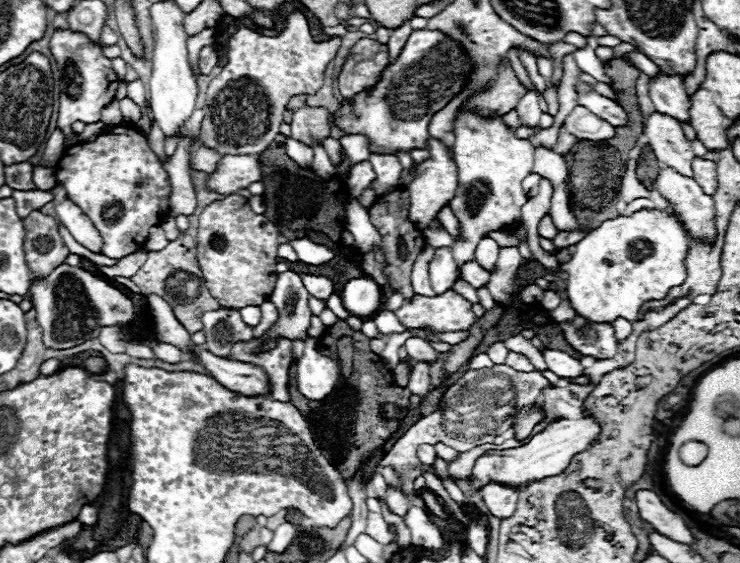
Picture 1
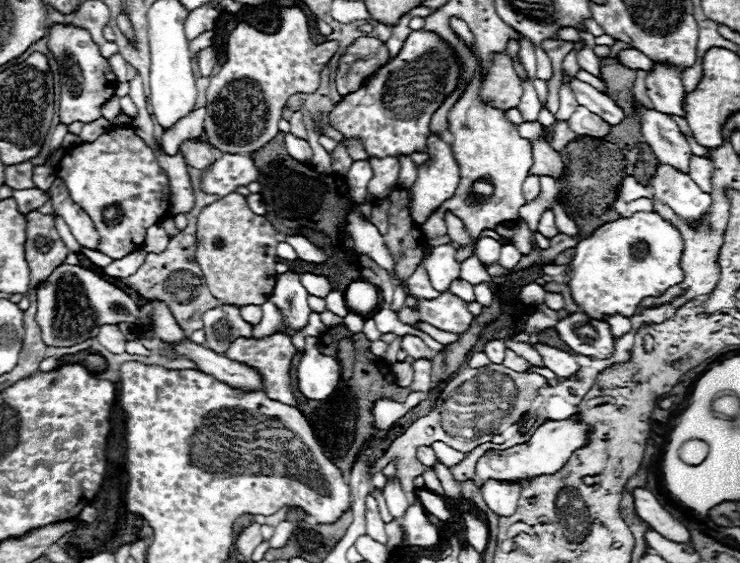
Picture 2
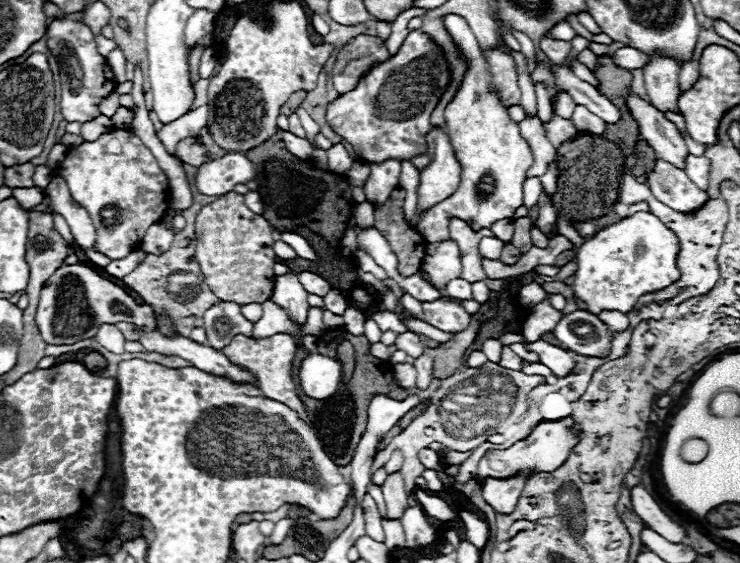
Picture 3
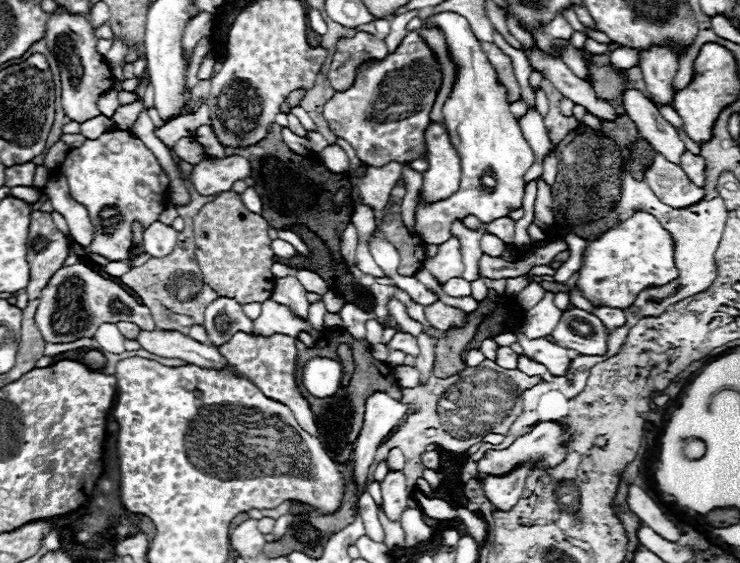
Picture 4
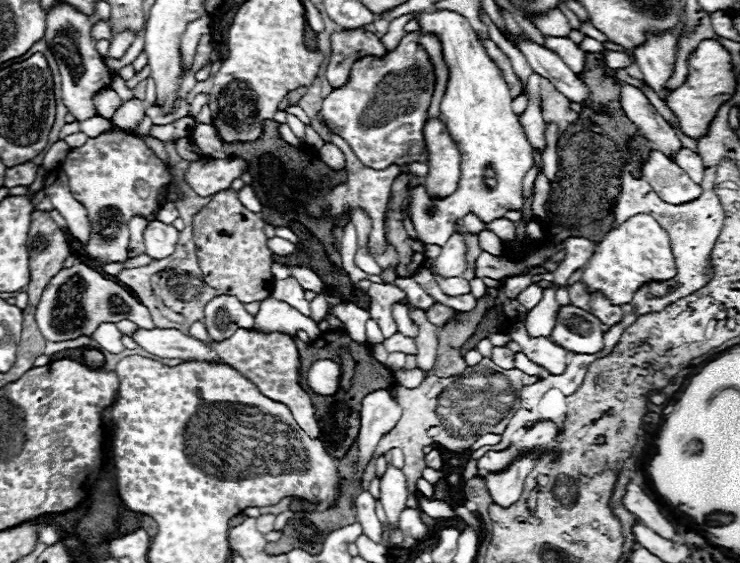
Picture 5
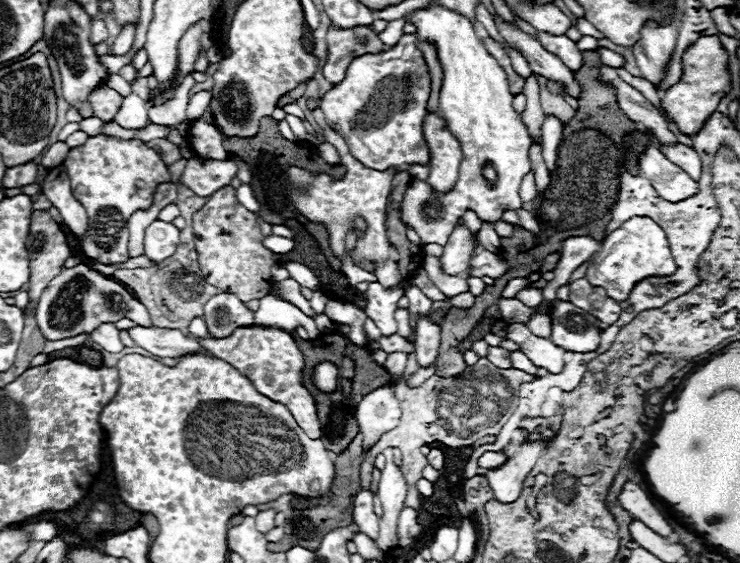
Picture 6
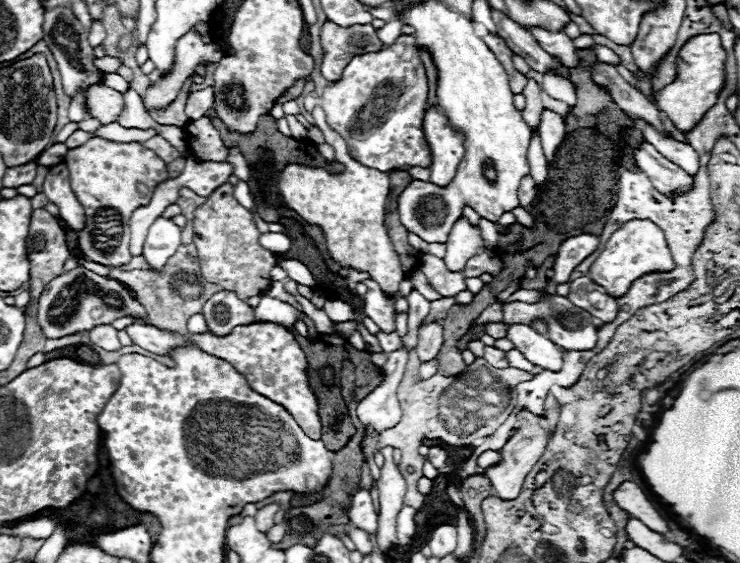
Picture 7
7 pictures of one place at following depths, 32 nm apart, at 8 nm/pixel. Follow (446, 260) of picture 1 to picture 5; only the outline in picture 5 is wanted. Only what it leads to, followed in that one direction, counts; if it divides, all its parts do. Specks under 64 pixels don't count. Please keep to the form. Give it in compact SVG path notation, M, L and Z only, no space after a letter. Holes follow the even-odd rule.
M452 234L450 240L442 246L442 252L434 258L434 268L440 276L450 278L450 276L460 276L466 270L466 260L464 260L464 242L460 234Z

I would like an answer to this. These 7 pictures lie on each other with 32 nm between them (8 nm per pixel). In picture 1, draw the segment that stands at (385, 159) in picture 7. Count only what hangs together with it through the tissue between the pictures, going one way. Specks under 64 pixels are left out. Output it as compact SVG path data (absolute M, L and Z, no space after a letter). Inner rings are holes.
M414 30L400 56L382 72L382 80L376 88L370 94L362 92L356 98L354 108L344 104L344 108L336 114L334 124L344 128L346 134L366 134L372 142L374 154L396 154L398 150L410 152L412 148L426 148L430 138L430 118L466 88L472 72L474 64L466 56L462 44L440 30Z

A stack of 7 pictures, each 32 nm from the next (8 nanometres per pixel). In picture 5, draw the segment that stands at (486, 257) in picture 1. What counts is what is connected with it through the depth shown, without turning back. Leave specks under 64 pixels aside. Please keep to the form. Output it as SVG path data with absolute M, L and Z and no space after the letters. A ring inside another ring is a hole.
M484 230L484 232L480 232L480 248L492 256L500 256L504 250L504 242L496 234Z

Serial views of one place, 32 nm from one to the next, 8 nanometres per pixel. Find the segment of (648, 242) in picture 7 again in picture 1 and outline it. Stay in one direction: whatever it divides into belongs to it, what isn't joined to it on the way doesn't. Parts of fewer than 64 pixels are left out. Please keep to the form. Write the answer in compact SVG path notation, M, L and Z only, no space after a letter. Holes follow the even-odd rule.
M668 204L666 210L658 208L642 208L632 216L618 216L614 220L606 220L602 226L588 232L572 254L572 260L564 264L566 276L566 292L570 304L576 314L596 324L612 324L616 318L626 318L628 322L638 320L640 306L648 300L662 300L668 296L670 288L680 286L686 280L686 256L688 256L688 234L684 230L684 222ZM636 242L644 242L644 248L634 252L632 246Z

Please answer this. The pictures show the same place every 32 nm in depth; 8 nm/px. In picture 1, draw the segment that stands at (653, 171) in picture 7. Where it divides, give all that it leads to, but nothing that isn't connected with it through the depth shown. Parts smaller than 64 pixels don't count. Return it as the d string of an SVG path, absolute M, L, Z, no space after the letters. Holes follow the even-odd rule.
M664 168L660 170L654 188L658 188L662 196L674 206L674 210L682 216L686 228L696 240L716 240L714 198L704 194L692 178L684 178L672 168Z

